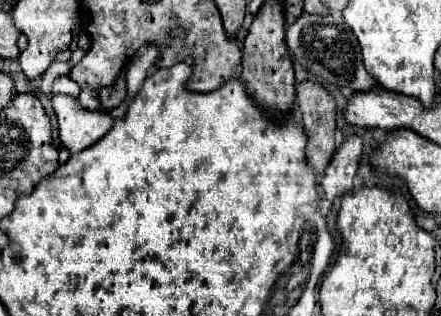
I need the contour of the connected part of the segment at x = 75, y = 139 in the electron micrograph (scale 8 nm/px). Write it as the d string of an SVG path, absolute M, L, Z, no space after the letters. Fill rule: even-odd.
M52 95L52 109L58 119L60 147L66 147L70 155L94 145L114 125L108 113L88 111L72 95Z

